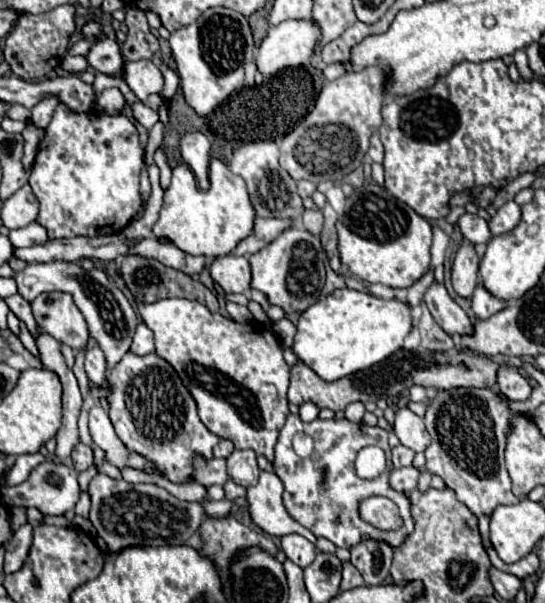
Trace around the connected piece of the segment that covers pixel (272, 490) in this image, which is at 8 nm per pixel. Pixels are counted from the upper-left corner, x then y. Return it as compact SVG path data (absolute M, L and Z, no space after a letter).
M264 470L260 474L258 484L248 488L248 502L250 502L250 516L252 520L270 536L288 536L288 534L300 534L308 538L310 542L316 542L316 536L306 530L302 524L298 524L286 510L282 502L282 482L276 478L272 470Z

